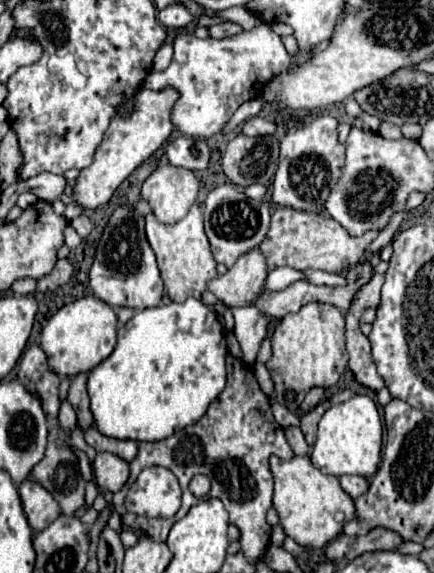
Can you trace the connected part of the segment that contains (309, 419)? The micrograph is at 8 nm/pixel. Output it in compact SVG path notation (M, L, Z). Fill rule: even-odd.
M331 398L323 400L321 404L317 404L317 408L313 408L311 412L307 412L307 414L301 416L301 432L305 434L309 446L313 446L313 442L315 442L315 434L317 434L317 424L319 424L321 416L325 414L325 410L327 410L329 406L333 406L333 404L331 404Z

